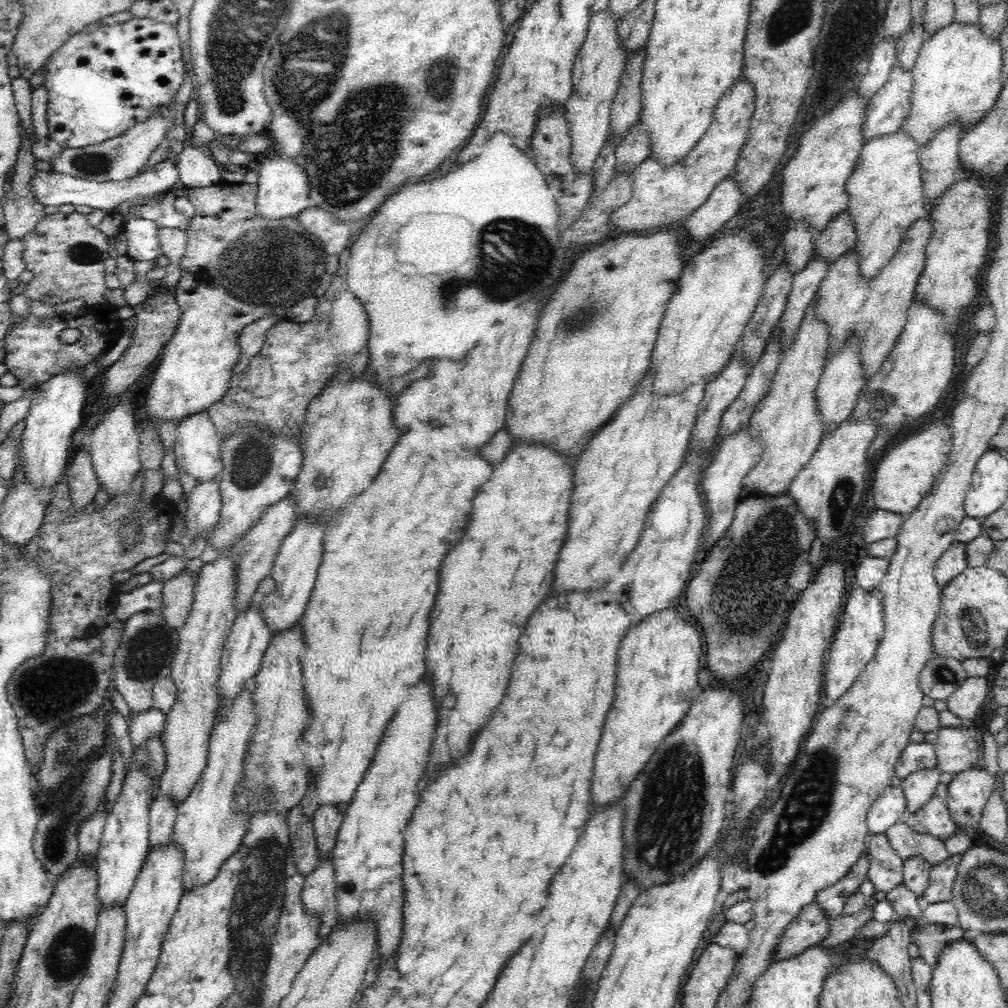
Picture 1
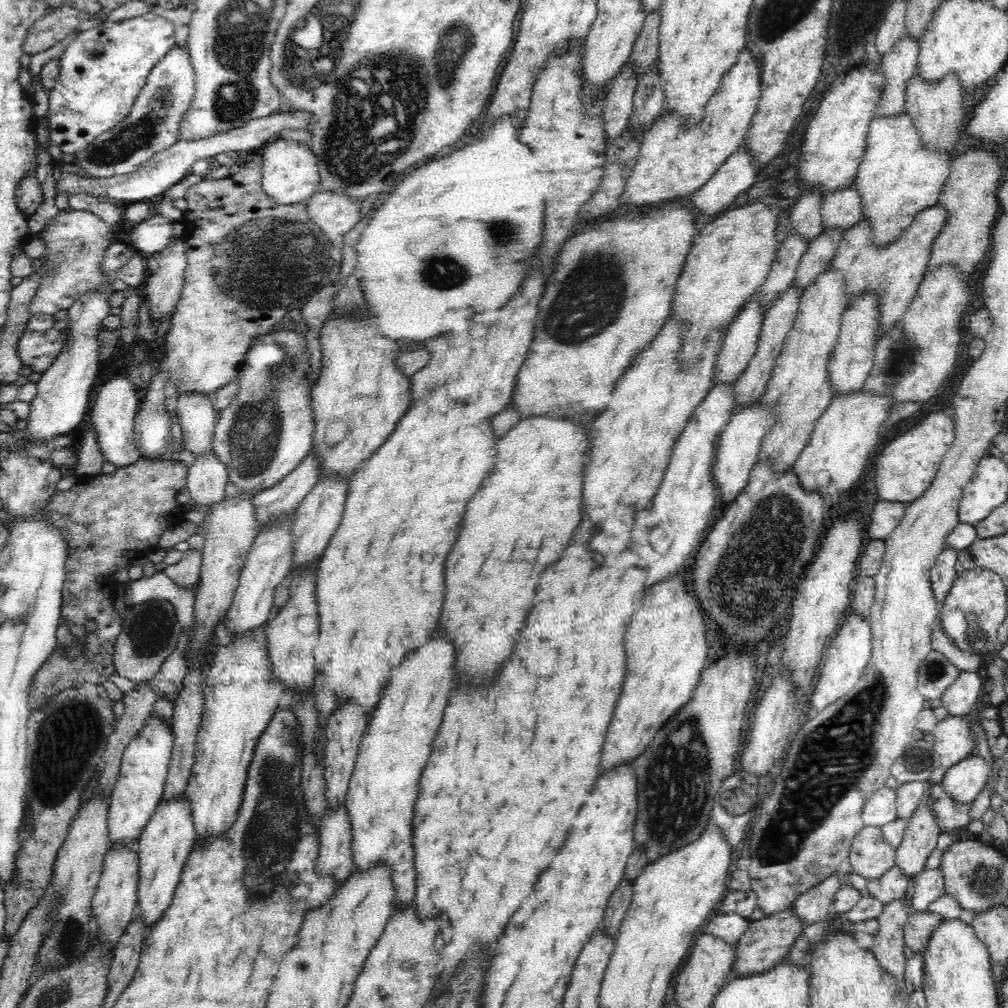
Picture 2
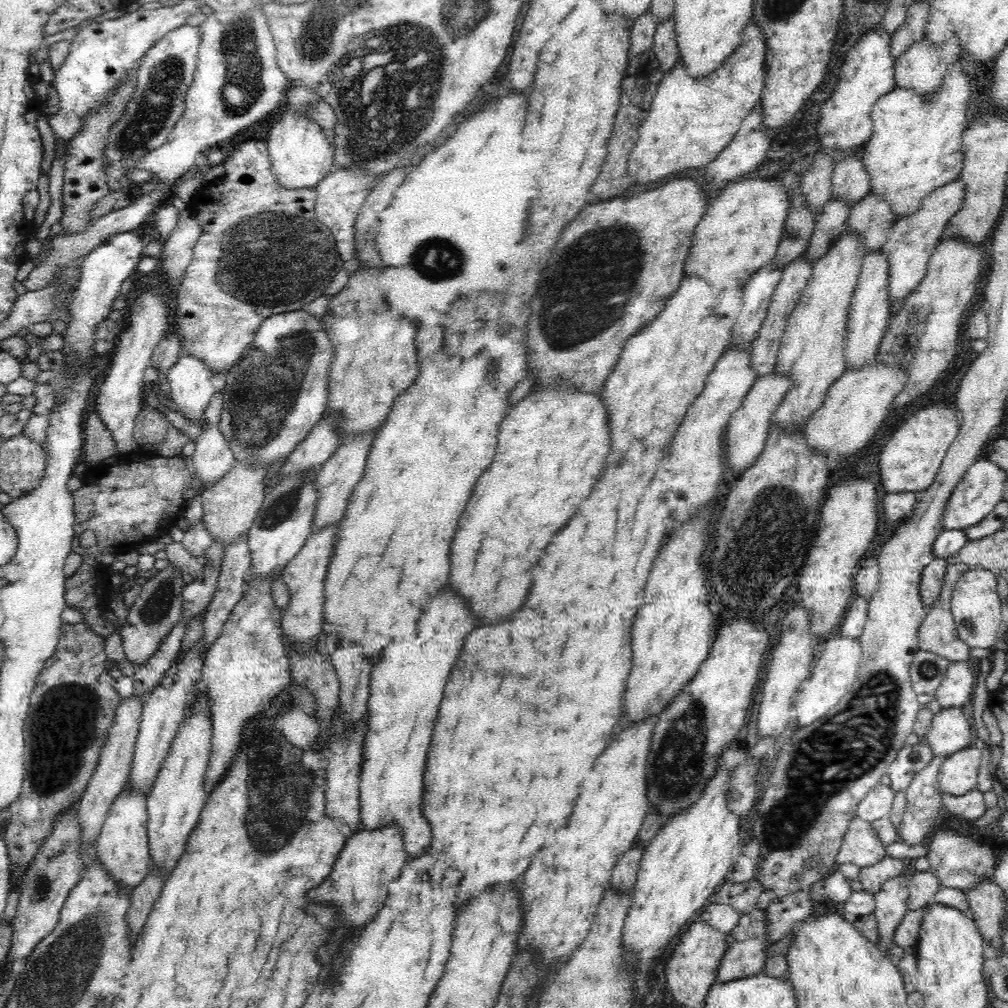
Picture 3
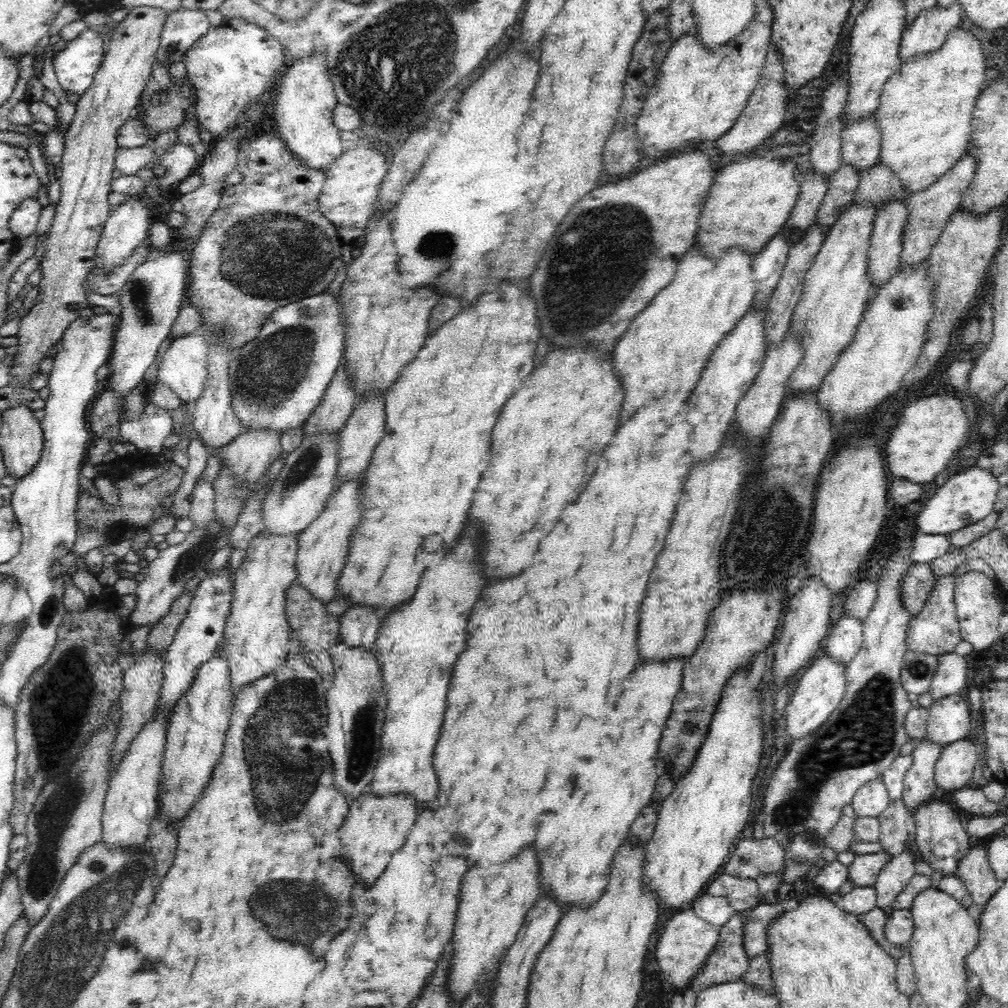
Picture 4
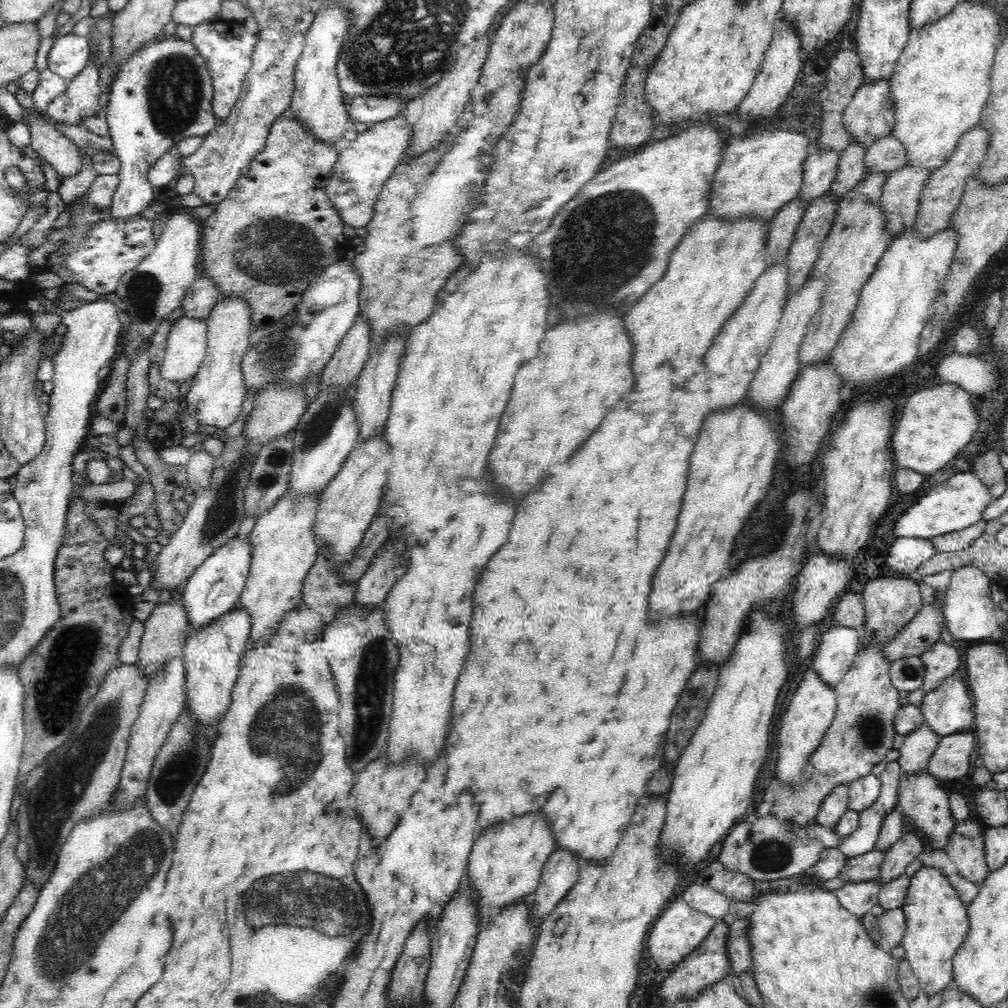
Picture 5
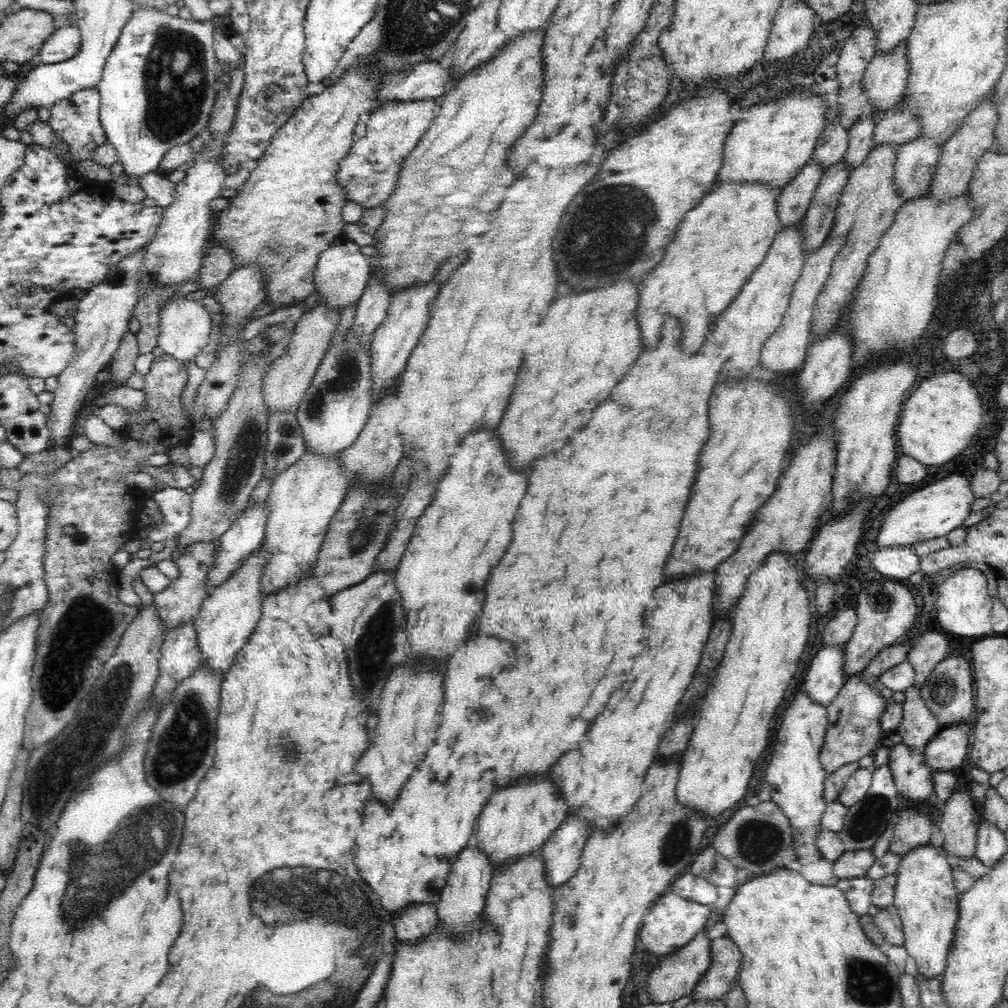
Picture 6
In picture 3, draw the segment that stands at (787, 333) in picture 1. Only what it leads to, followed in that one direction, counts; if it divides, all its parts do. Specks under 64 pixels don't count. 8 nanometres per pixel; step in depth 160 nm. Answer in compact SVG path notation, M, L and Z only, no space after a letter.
M831 198L821 213L815 216L815 228L810 244L805 250L804 257L813 264L821 257L835 240L848 229L847 221L850 214L850 205L842 198Z

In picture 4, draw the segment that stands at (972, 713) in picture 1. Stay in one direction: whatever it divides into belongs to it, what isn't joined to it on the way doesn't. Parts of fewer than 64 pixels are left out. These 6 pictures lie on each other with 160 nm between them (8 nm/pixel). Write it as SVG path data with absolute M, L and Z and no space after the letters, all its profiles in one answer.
M950 652L944 656L936 656L936 659L938 659L938 670L936 670L936 676L929 688L929 693L933 696L934 701L958 693L968 693L966 685L968 662L966 662L966 658Z

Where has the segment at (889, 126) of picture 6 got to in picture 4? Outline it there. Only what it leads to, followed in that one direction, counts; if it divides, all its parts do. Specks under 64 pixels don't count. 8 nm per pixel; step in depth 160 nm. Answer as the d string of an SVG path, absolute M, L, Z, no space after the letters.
M879 159L876 166L872 166L866 174L859 179L859 186L854 194L854 203L858 206L876 207L877 210L884 201L896 198L896 178L893 170L881 164Z

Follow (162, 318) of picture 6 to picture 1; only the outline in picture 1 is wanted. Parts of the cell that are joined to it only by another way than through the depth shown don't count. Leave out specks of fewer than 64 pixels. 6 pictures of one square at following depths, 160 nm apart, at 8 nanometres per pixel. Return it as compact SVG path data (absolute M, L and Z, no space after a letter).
M207 410L177 422L177 438L172 450L178 468L190 472L199 482L210 481L222 472L221 437Z

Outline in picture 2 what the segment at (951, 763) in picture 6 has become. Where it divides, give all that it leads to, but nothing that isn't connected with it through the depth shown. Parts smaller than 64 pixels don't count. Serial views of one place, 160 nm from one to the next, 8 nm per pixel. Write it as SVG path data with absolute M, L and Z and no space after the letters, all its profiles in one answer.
M976 752L952 765L944 774L941 785L952 800L960 804L972 803L987 784L988 768L986 760Z

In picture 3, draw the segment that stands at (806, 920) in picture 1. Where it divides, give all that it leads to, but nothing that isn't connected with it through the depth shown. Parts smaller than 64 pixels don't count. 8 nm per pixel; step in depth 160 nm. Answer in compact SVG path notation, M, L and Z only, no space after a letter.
M756 907L749 914L740 915L737 925L725 934L727 949L719 962L717 982L751 977L761 972L771 945L767 943L765 921L765 911Z

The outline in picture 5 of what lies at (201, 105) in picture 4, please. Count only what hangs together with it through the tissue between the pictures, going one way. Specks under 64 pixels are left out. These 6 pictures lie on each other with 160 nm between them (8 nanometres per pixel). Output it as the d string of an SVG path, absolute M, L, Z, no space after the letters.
M238 21L226 24L222 22L204 23L193 28L192 44L196 45L198 55L204 57L204 68L208 69L208 76L212 77L214 117L224 120L231 113L247 72L250 70L251 54L257 40L257 33L246 31L244 24Z

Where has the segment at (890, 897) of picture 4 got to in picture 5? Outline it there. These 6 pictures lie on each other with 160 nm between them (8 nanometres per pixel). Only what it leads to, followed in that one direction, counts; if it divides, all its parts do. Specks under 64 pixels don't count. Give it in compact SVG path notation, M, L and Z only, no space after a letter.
M904 832L885 852L877 880L882 884L898 878L905 872L908 864L920 858L923 850L924 842L916 832Z

